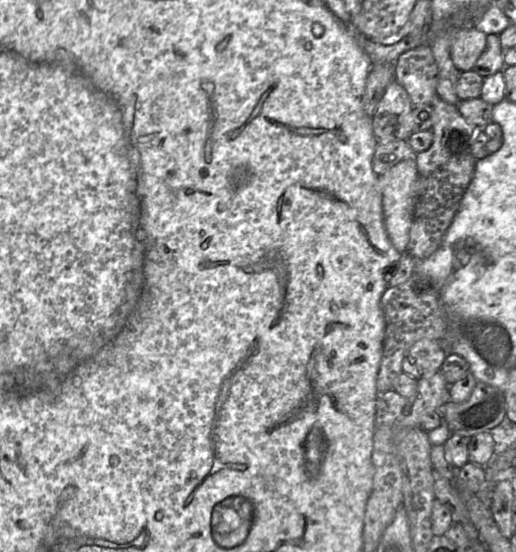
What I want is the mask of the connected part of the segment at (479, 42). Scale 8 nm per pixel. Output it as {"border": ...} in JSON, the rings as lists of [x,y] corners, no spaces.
{"border":[[[468,25],[456,32],[451,45],[451,58],[460,72],[472,70],[486,47],[487,34],[473,25]]]}

